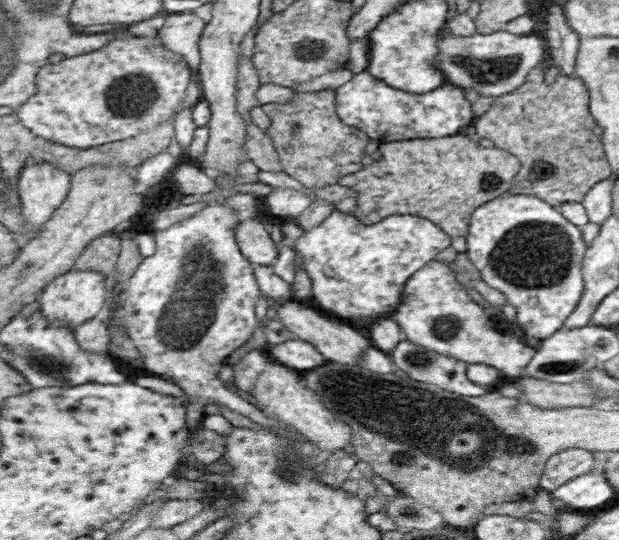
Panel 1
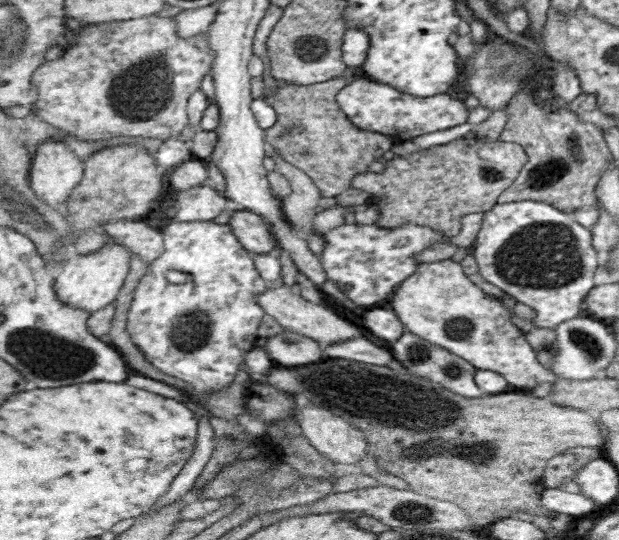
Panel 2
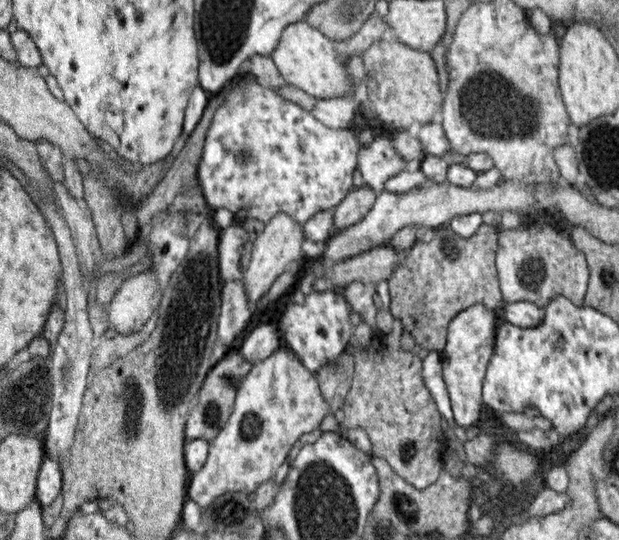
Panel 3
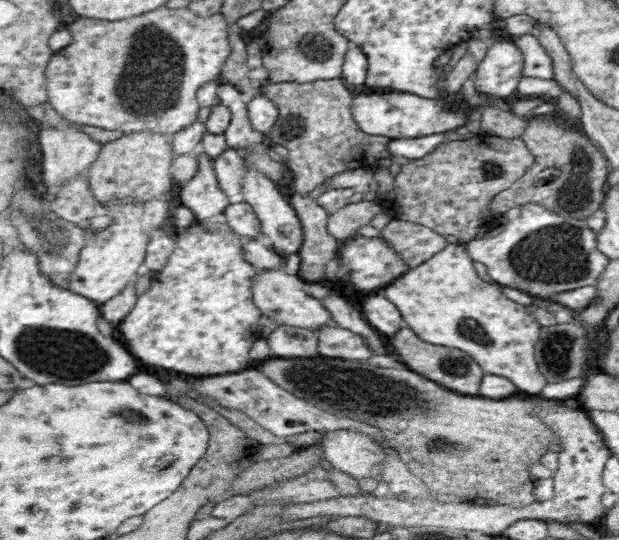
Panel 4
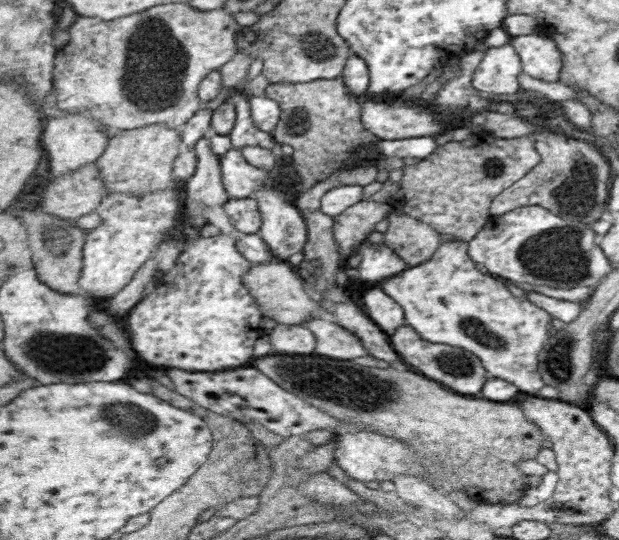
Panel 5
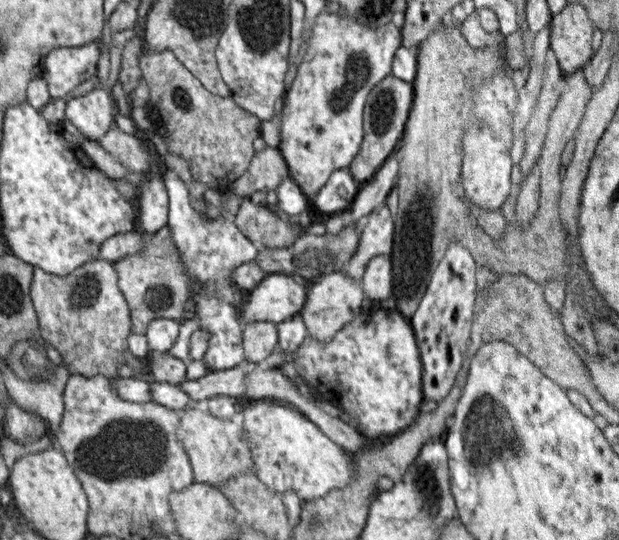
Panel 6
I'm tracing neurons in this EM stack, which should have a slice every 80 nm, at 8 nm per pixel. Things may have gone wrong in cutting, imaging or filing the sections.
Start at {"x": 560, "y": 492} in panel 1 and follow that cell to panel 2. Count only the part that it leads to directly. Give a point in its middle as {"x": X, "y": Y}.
{"x": 598, "y": 480}

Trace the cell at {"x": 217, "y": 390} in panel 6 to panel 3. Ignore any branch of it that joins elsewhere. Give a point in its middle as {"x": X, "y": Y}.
{"x": 377, "y": 163}

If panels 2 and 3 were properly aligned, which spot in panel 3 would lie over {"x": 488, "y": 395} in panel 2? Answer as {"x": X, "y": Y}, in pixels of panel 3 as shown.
{"x": 185, "y": 449}

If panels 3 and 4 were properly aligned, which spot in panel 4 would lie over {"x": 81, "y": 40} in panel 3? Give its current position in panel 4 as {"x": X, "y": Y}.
{"x": 79, "y": 498}

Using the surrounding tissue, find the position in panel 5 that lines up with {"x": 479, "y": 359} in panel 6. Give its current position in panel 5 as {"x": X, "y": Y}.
{"x": 199, "y": 426}

